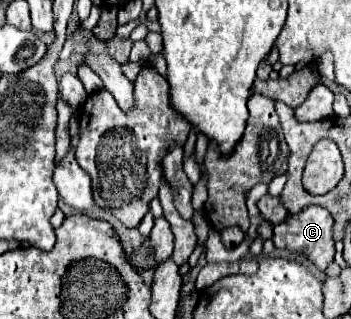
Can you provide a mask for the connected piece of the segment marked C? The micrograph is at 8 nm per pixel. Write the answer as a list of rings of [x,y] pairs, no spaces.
[[[309,206],[305,212],[291,214],[289,222],[273,228],[273,242],[279,250],[293,250],[305,254],[321,270],[325,270],[335,256],[333,216],[323,206]]]

